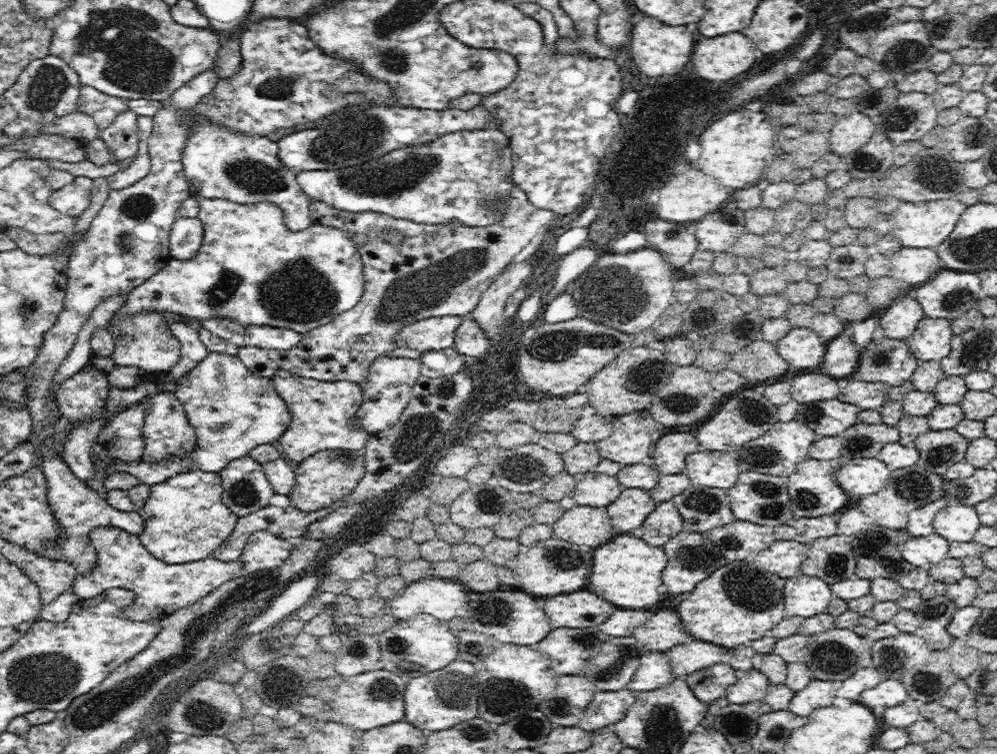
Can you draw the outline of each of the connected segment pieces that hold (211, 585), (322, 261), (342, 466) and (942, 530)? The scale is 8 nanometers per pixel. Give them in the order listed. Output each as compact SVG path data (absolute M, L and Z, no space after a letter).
M96 527L90 532L91 543L97 551L97 563L92 571L85 572L85 575L76 575L72 586L74 593L79 599L90 599L98 596L101 592L109 588L125 588L135 594L133 603L126 607L126 617L132 621L150 621L153 619L162 620L166 616L173 614L178 608L186 608L194 602L210 594L215 588L222 586L228 580L234 580L246 572L242 568L240 559L226 562L216 560L212 555L205 559L195 560L192 563L168 564L163 560L158 560L148 549L141 544L138 535L130 534L118 527Z
M198 197L196 200L199 203L197 217L202 221L202 227L204 227L204 238L198 254L196 254L194 258L188 260L178 260L177 258L172 257L168 261L168 264L166 264L166 266L155 276L152 276L149 280L146 280L146 282L136 286L136 288L133 288L133 290L127 294L124 304L121 304L121 307L111 318L111 322L116 322L116 318L120 318L120 316L136 316L136 314L140 314L140 312L156 311L161 313L168 311L174 312L174 314L181 314L182 316L189 316L190 318L197 318L199 320L206 320L206 318L210 318L210 316L225 316L226 318L237 320L244 327L254 324L256 326L289 328L295 330L300 335L303 335L313 328L318 328L318 326L328 324L331 320L334 320L336 316L354 308L354 306L360 302L361 296L364 292L363 286L365 283L363 262L361 254L358 252L357 244L347 230L313 223L310 224L308 228L304 228L298 232L292 232L285 223L284 211L267 201L257 204L237 204L230 200L218 198L206 199Z
M347 449L320 451L298 463L294 472L296 484L288 494L291 504L303 511L315 511L336 503L357 487L365 473L365 455Z
M949 501L933 520L934 531L948 542L970 542L981 522L974 506Z

